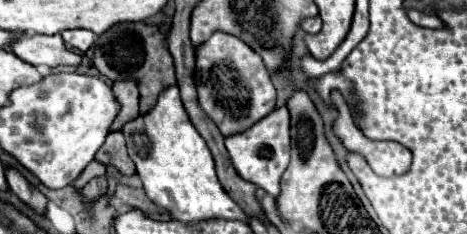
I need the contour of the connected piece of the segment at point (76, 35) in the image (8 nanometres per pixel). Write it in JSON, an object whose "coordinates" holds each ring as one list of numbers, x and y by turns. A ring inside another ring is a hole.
{"coordinates":[[71,29,71,31,65,31,61,35,63,35,63,39,65,39,65,43,69,47,79,49,81,53,85,53,91,47,91,43,95,41,95,37,97,37,95,33,89,33,89,29]]}

